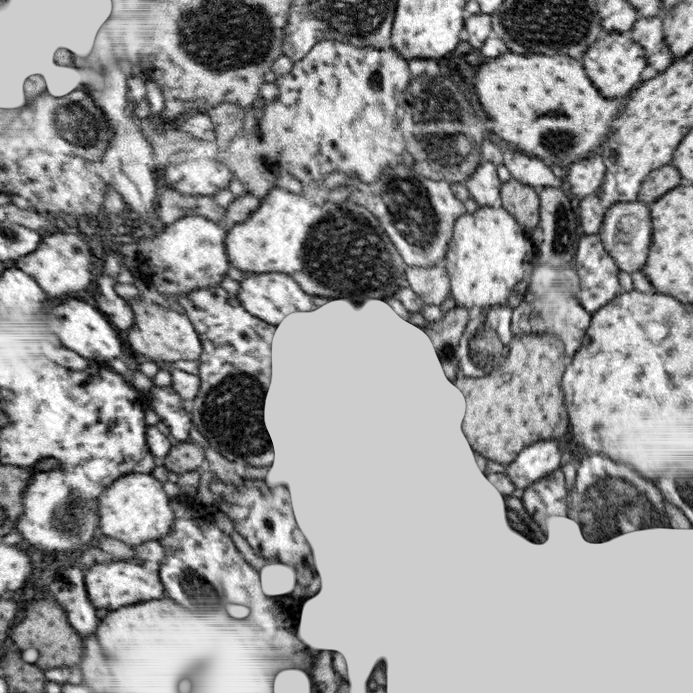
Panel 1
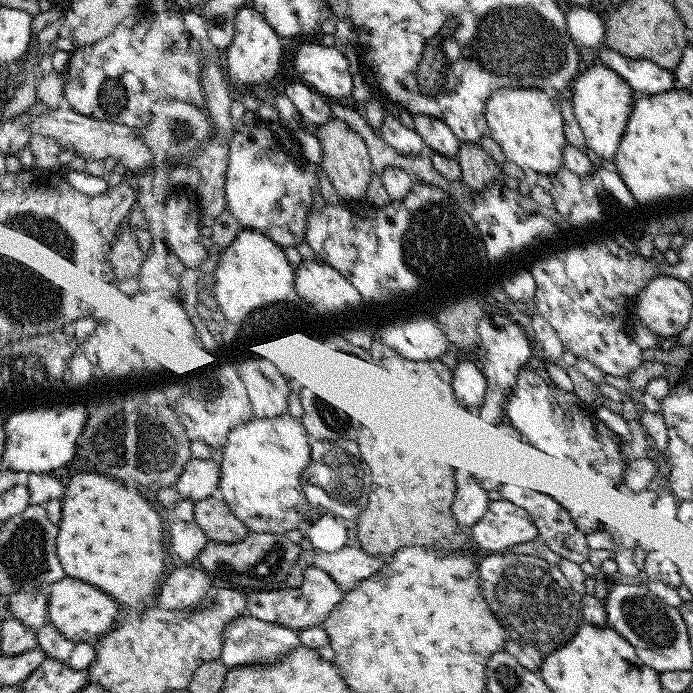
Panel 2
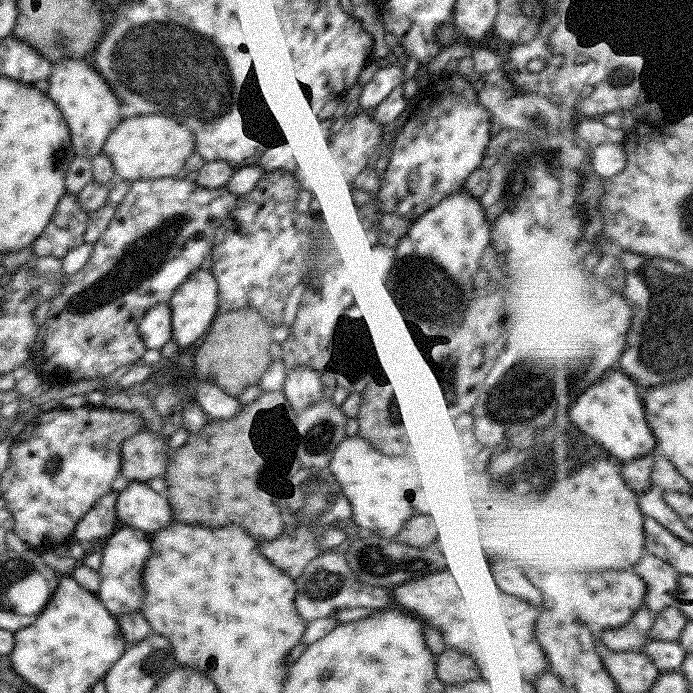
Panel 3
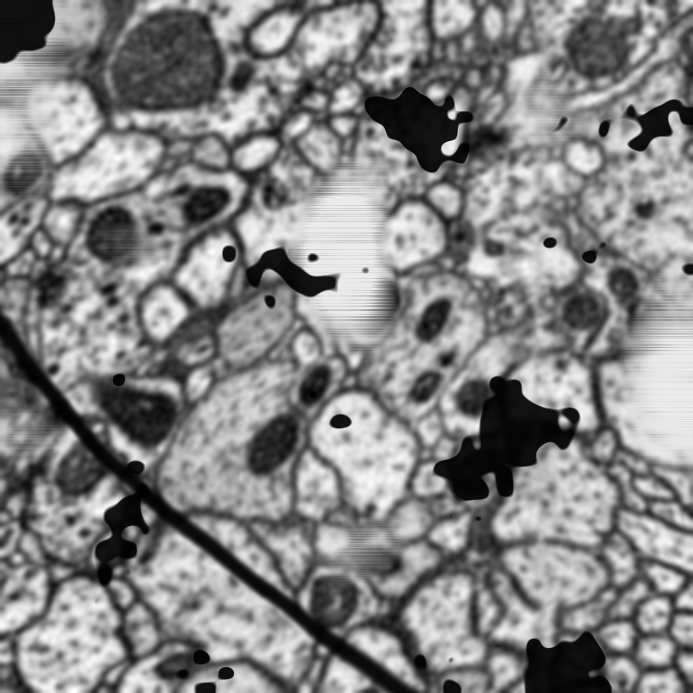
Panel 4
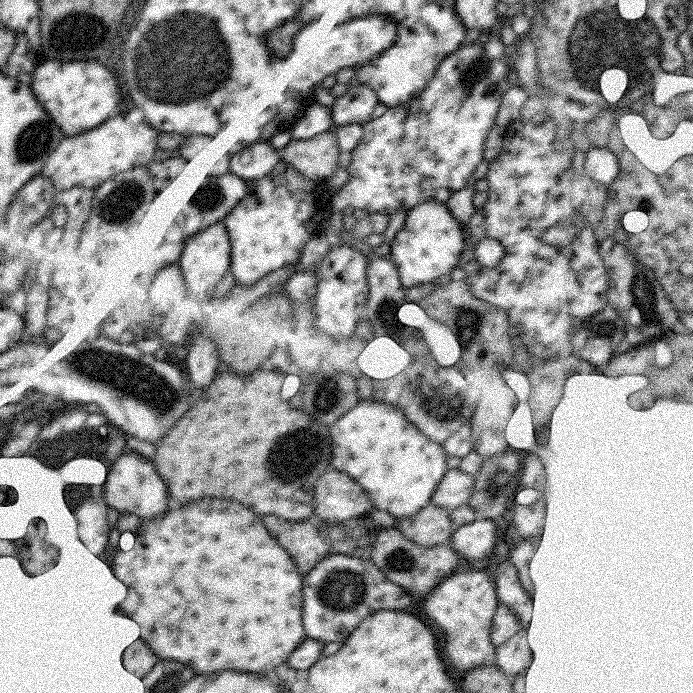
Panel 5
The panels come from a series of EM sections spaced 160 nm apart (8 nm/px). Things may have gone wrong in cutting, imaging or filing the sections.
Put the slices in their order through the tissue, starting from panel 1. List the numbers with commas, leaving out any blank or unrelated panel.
1, 2, 3, 4, 5

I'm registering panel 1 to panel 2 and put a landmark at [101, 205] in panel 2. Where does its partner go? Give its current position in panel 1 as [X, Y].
[172, 99]

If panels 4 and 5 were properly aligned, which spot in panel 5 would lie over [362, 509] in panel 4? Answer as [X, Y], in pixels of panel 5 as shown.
[391, 519]

